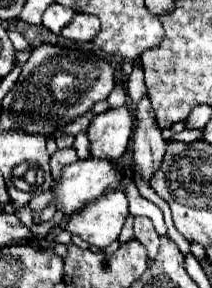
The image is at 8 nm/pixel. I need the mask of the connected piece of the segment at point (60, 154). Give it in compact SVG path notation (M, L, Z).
M63 148L63 150L57 150L53 156L51 156L51 174L53 174L53 180L59 178L63 166L71 164L71 162L77 162L79 156L75 152L75 148Z

